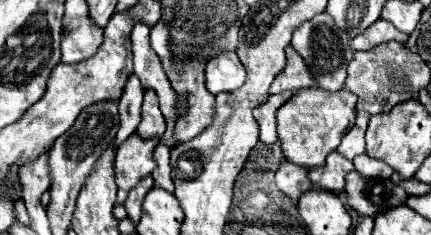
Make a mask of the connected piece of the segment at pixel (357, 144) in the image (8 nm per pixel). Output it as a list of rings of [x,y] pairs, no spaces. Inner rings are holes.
[[[359,110],[357,112],[357,124],[343,136],[341,144],[339,144],[339,152],[347,158],[353,160],[355,156],[365,152],[365,130],[367,130],[367,122],[369,122],[369,114]]]

